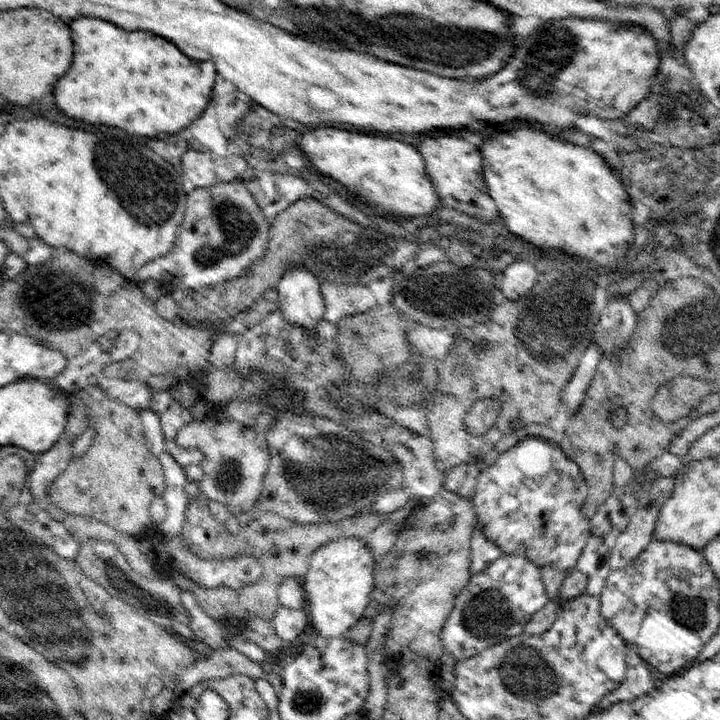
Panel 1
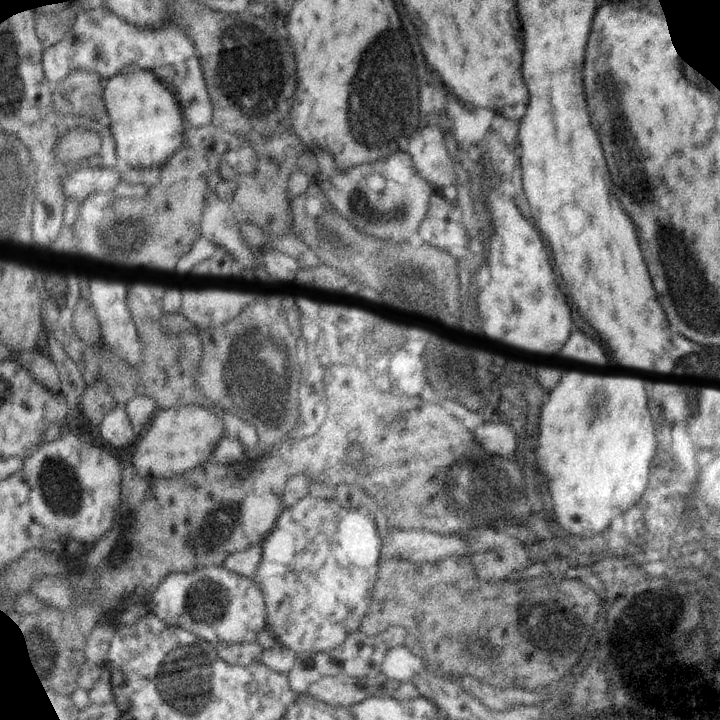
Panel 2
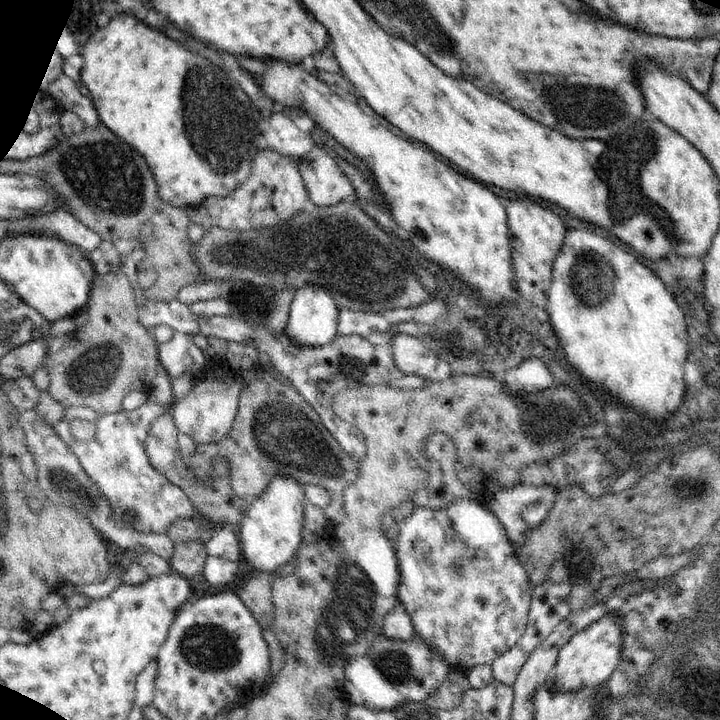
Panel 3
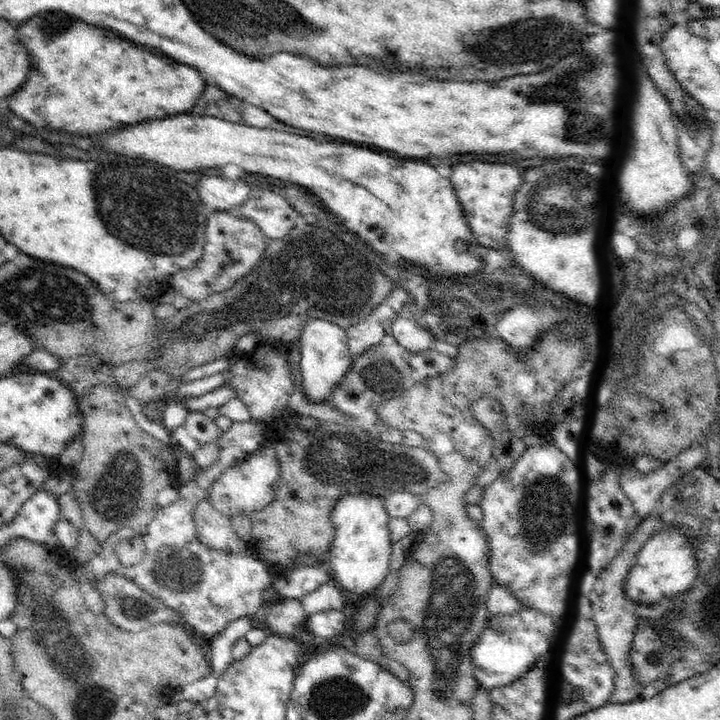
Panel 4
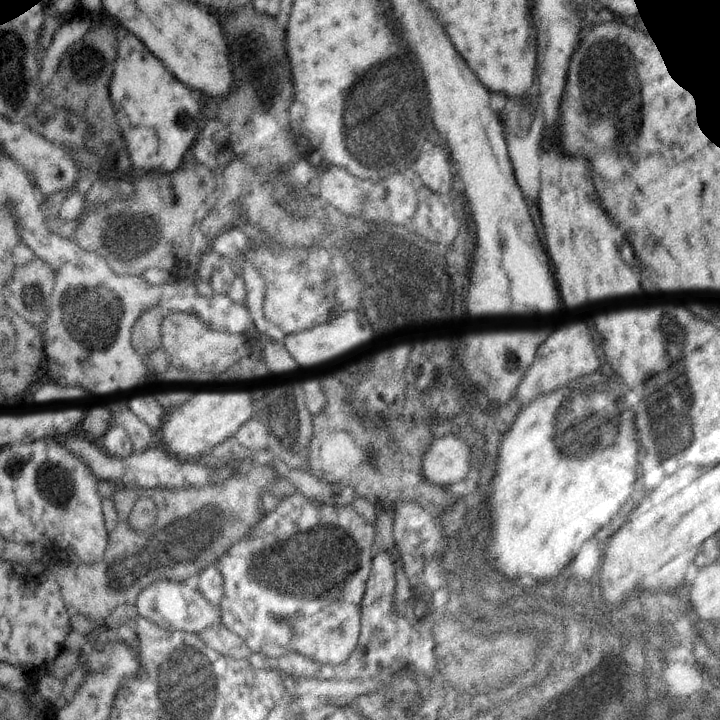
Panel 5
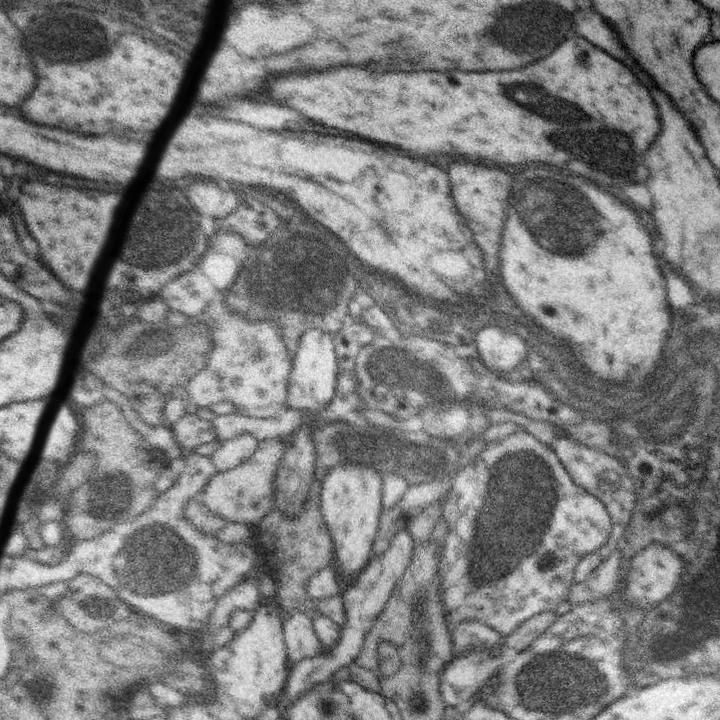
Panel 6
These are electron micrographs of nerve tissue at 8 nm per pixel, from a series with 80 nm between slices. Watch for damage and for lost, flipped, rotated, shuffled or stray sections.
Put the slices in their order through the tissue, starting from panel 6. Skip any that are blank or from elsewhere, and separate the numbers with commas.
6, 5, 4, 3, 2, 1

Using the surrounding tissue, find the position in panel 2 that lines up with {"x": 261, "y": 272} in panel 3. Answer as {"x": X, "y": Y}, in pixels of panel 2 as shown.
{"x": 331, "y": 260}

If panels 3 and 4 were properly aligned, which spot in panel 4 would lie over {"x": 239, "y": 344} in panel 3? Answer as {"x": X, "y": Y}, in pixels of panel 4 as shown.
{"x": 259, "y": 398}

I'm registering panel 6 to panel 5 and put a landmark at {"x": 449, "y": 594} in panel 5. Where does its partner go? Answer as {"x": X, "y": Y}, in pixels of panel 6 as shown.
{"x": 609, "y": 401}

